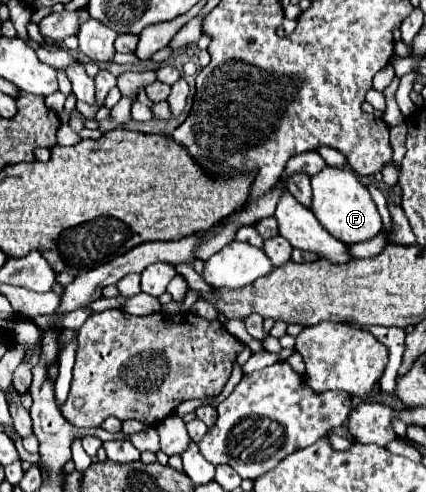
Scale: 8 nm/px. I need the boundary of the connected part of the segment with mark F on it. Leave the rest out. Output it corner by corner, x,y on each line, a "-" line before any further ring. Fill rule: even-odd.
325,167
323,171
311,177
311,187
313,187
311,211
335,239
343,243
361,243
373,239
383,229
381,215
377,211
375,201
371,199
371,193
367,191
365,185
361,185
361,181
351,169

